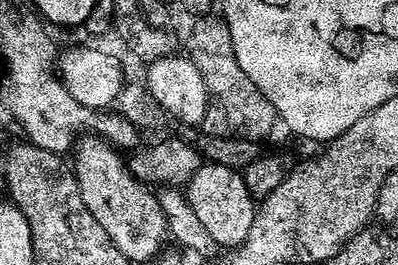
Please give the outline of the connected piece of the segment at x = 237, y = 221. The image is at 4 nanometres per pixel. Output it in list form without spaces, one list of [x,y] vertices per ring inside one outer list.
[[[203,164],[187,184],[187,199],[192,211],[209,233],[210,243],[232,248],[240,244],[251,228],[255,200],[247,192],[244,177],[230,167]]]

